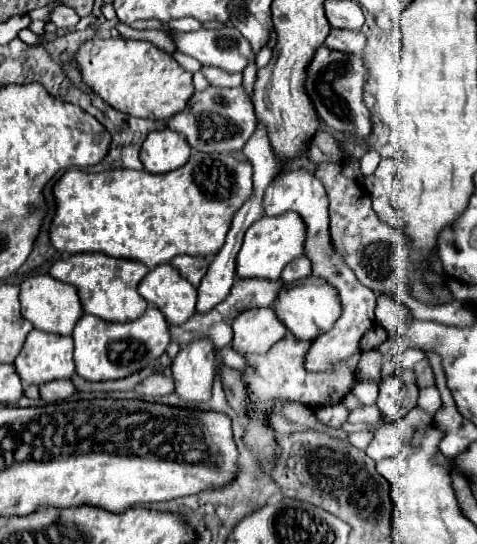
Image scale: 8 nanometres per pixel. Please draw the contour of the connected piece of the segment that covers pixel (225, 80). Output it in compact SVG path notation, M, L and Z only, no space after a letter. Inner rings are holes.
M205 66L201 72L209 80L209 84L213 84L213 86L229 86L229 88L233 88L233 86L241 86L241 82L243 82L243 74L229 74L225 70L211 68L211 66Z

